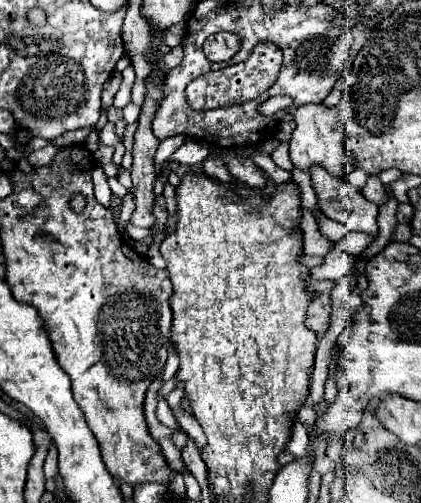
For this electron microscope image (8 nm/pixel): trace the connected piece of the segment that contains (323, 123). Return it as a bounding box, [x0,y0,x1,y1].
[290,104,350,178]

